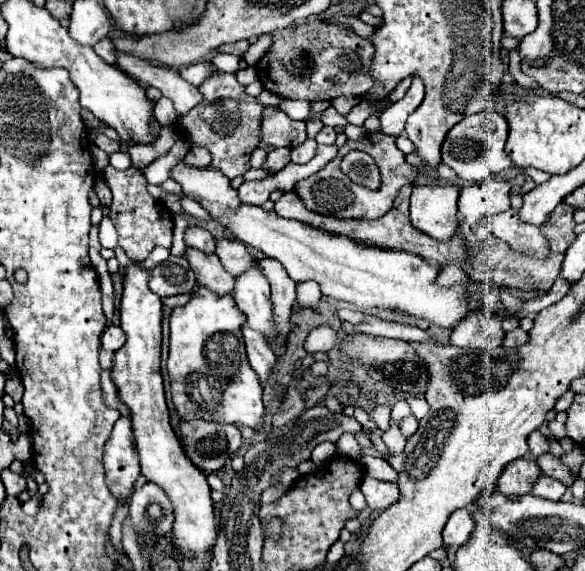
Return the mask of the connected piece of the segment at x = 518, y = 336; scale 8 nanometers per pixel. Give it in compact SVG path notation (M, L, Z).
M519 326L519 328L515 328L515 330L511 330L511 332L505 334L501 346L503 346L503 348L517 348L517 346L523 346L528 340L528 332L525 332L525 330Z

